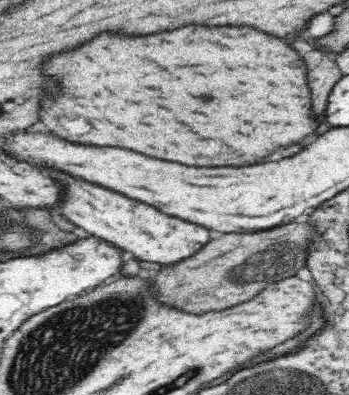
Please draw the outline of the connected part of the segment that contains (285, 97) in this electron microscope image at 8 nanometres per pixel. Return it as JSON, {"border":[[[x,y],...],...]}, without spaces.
{"border":[[[186,26],[186,28],[178,28],[174,32],[162,32],[162,34],[144,36],[144,38],[124,38],[124,36],[116,36],[116,34],[102,34],[96,40],[84,44],[82,48],[54,56],[44,66],[44,70],[50,78],[56,78],[62,86],[62,92],[58,92],[58,96],[54,100],[44,100],[44,106],[42,106],[42,122],[46,124],[46,128],[54,136],[72,140],[73,143],[130,148],[134,152],[140,152],[140,154],[146,154],[152,158],[180,162],[180,164],[188,164],[188,166],[248,166],[248,164],[258,164],[264,158],[268,158],[272,152],[276,152],[278,148],[302,144],[302,140],[306,136],[314,134],[318,124],[320,124],[320,120],[312,116],[312,100],[310,100],[310,88],[308,88],[308,76],[306,76],[304,60],[298,56],[298,52],[294,52],[288,44],[284,44],[276,36],[266,36],[254,28]]]}

